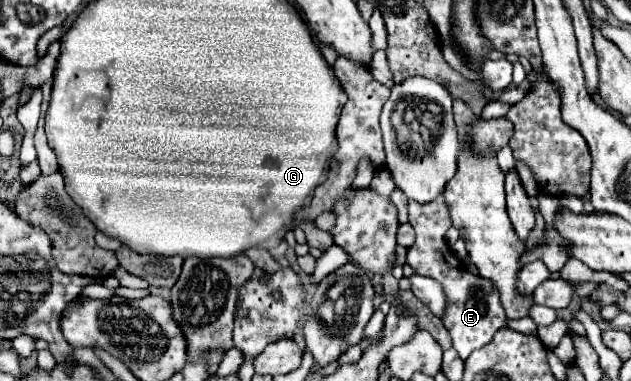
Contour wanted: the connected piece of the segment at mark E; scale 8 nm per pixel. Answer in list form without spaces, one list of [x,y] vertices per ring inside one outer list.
[[[443,197],[433,199],[429,205],[417,205],[417,201],[409,201],[409,223],[415,229],[415,243],[407,249],[407,263],[415,269],[417,275],[433,277],[439,281],[447,295],[447,313],[445,327],[451,333],[453,347],[461,359],[467,359],[471,351],[487,345],[495,331],[505,327],[505,311],[501,309],[501,299],[497,295],[497,287],[489,279],[481,279],[481,275],[473,275],[463,271],[457,263],[461,263],[455,255],[449,253],[445,233],[451,227],[449,211]]]

